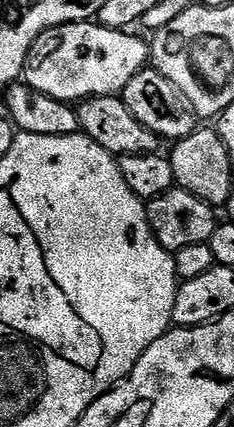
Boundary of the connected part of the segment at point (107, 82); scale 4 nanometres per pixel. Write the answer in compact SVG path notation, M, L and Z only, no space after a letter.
M68 23L44 31L32 46L23 72L24 82L38 94L47 95L55 100L77 103L97 95L120 94L135 73L146 68L151 57L150 44L120 28L104 27L100 23Z

